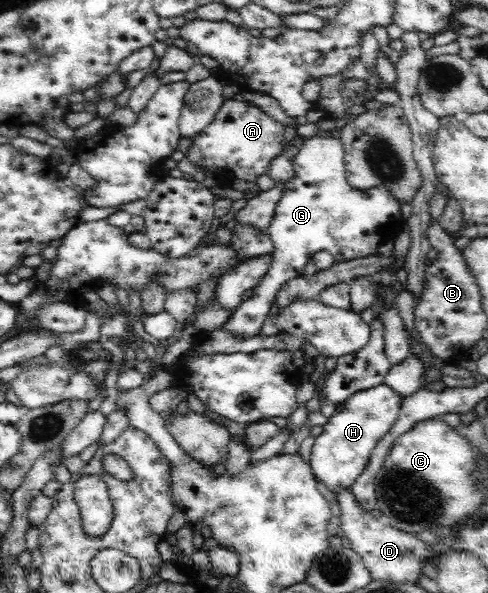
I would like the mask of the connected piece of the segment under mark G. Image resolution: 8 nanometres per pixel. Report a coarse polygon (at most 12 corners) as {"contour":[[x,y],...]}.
{"contour":[[305,139],[252,296],[221,328],[266,328],[277,291],[327,250],[373,256],[405,222],[347,182],[341,139]]}

